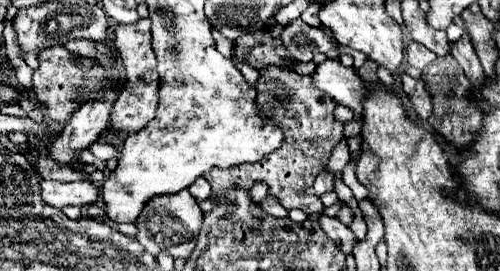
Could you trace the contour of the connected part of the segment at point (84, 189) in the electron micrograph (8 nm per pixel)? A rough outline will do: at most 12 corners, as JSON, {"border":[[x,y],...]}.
{"border":[[42,181],[42,199],[58,209],[100,203],[92,181]]}

